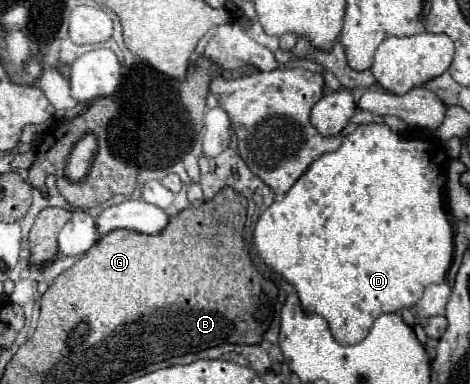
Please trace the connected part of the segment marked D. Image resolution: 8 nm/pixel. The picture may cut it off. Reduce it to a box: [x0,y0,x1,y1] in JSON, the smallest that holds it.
[253,123,453,345]

